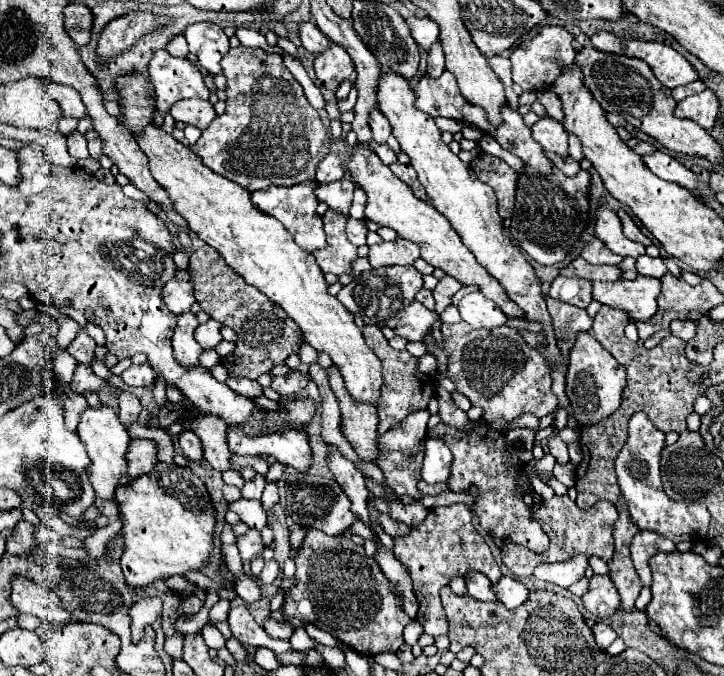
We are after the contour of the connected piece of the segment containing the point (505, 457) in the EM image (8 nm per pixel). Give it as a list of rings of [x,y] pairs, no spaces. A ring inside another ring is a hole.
[[[478,421],[478,429],[472,435],[466,435],[458,431],[456,427],[450,427],[446,423],[438,423],[436,427],[428,427],[428,437],[440,437],[446,441],[448,449],[452,451],[452,473],[448,477],[448,487],[456,493],[470,491],[470,487],[478,489],[478,501],[474,513],[480,519],[480,525],[486,533],[494,533],[496,537],[512,539],[518,545],[524,545],[536,553],[548,549],[548,537],[540,529],[538,521],[532,521],[530,505],[526,505],[522,499],[516,499],[512,495],[514,483],[516,483],[516,471],[520,469],[520,461],[512,457],[506,451],[504,435],[492,431],[486,423]]]

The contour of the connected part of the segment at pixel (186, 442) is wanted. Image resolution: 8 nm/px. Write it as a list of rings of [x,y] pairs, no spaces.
[[[184,431],[180,435],[180,441],[182,441],[182,453],[186,459],[190,461],[196,461],[196,463],[202,463],[204,457],[202,457],[202,445],[200,445],[200,439],[194,431]]]

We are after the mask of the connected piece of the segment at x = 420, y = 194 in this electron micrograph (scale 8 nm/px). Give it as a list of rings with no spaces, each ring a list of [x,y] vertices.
[[[392,163],[390,165],[390,169],[392,169],[392,173],[396,175],[396,177],[400,177],[410,189],[412,189],[412,193],[418,197],[418,199],[424,199],[424,201],[428,201],[428,195],[426,195],[426,189],[422,187],[422,183],[418,181],[418,177],[416,177],[416,171],[412,169],[412,165],[408,163],[408,165],[402,165],[402,163]]]

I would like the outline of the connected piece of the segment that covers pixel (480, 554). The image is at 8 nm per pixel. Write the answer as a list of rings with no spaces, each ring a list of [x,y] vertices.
[[[462,503],[430,509],[428,517],[420,525],[412,527],[408,535],[394,539],[394,553],[410,571],[410,577],[414,581],[414,593],[420,603],[416,619],[432,637],[448,633],[448,621],[438,593],[444,585],[448,585],[452,577],[464,577],[472,569],[484,573],[492,583],[496,583],[502,577],[490,547],[472,525],[472,511]]]

